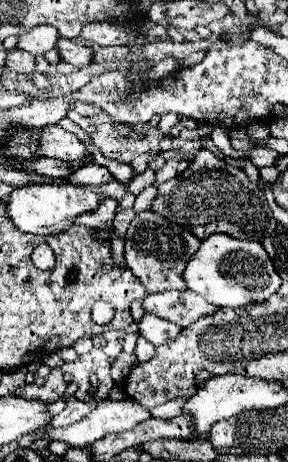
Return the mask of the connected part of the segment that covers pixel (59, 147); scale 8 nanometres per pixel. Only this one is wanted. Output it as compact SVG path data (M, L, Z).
M58 124L40 130L40 140L42 146L38 150L38 156L60 158L64 162L92 162L92 154L88 152L86 144L82 144L82 140Z

